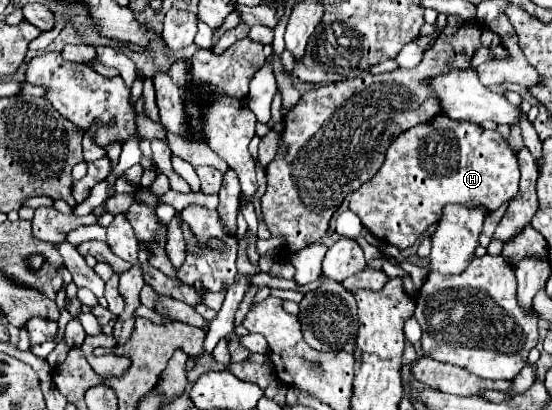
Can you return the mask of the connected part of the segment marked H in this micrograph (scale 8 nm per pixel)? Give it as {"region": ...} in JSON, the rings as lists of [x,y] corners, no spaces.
{"region":[[[437,115],[433,121],[421,123],[401,133],[391,143],[379,173],[367,183],[363,183],[355,193],[351,193],[349,209],[359,215],[361,223],[365,225],[365,229],[369,229],[371,235],[399,249],[407,249],[419,239],[419,235],[429,225],[435,225],[441,219],[445,205],[449,203],[457,203],[465,207],[483,205],[485,211],[493,213],[505,201],[513,199],[517,191],[519,191],[517,155],[497,131],[481,129],[479,125],[473,125],[473,123],[455,121],[447,115]]]}

